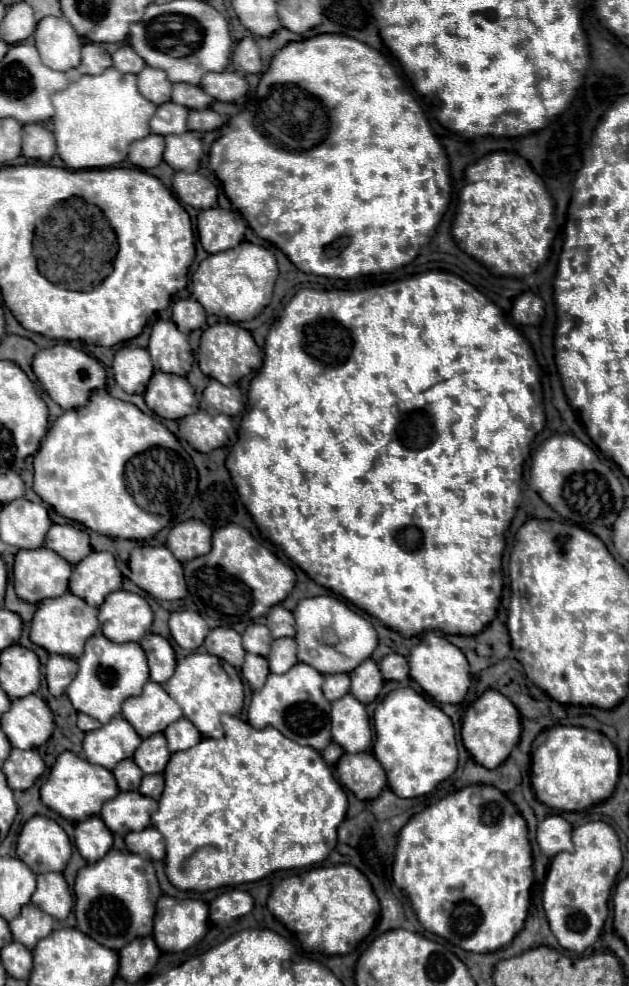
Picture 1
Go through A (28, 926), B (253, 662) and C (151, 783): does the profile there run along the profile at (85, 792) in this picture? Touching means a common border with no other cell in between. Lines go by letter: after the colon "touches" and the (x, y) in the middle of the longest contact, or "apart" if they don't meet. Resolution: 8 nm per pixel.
A: apart
B: apart
C: apart

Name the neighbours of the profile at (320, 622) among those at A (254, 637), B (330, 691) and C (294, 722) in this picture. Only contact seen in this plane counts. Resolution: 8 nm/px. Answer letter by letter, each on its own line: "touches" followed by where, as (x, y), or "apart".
A: apart
B: touches (336, 673)
C: touches (312, 666)

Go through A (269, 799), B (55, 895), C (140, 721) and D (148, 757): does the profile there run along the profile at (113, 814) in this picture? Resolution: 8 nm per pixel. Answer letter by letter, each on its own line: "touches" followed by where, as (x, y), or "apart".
A: touches (153, 811)
B: apart
C: apart
D: apart

